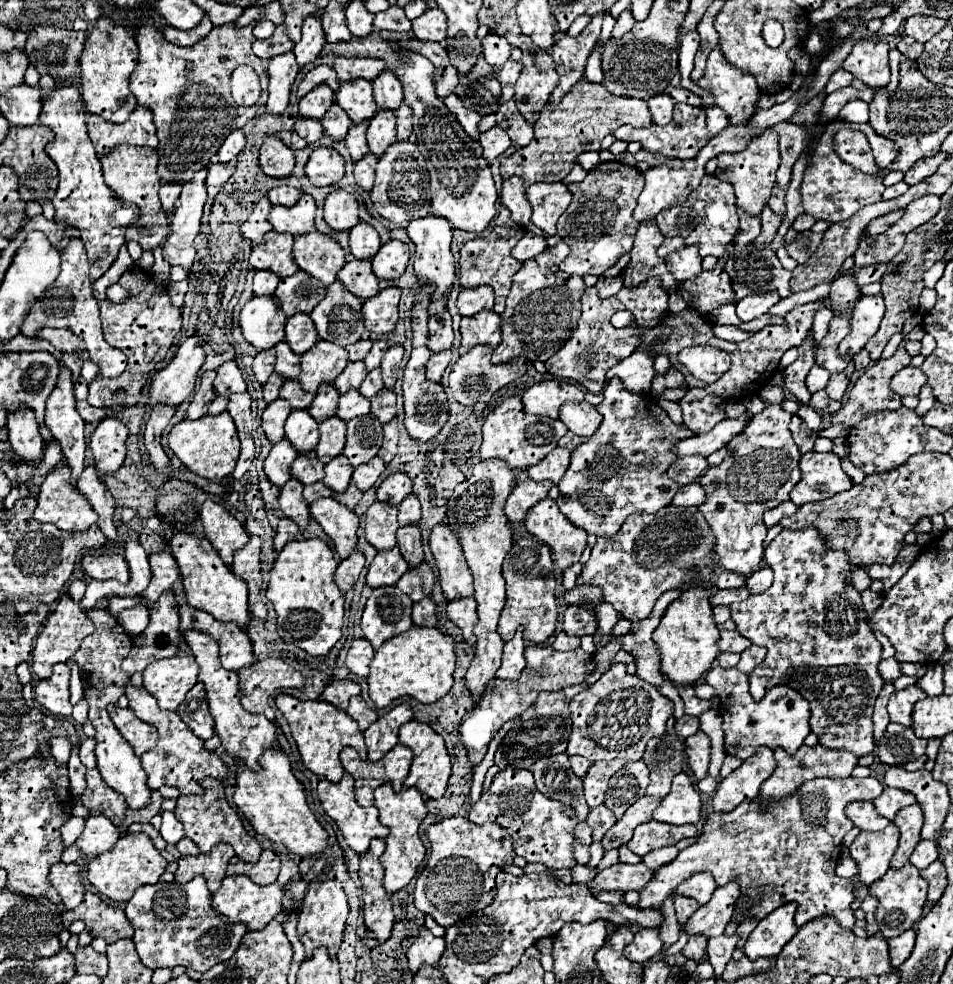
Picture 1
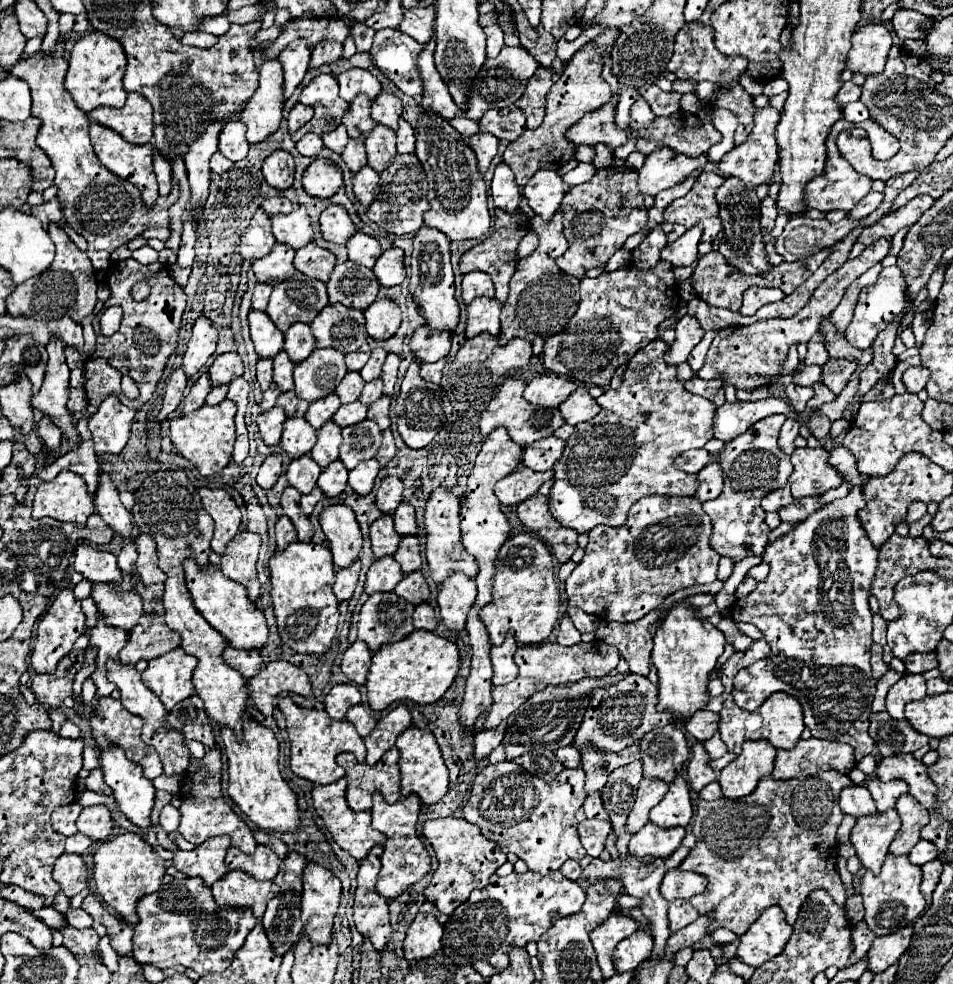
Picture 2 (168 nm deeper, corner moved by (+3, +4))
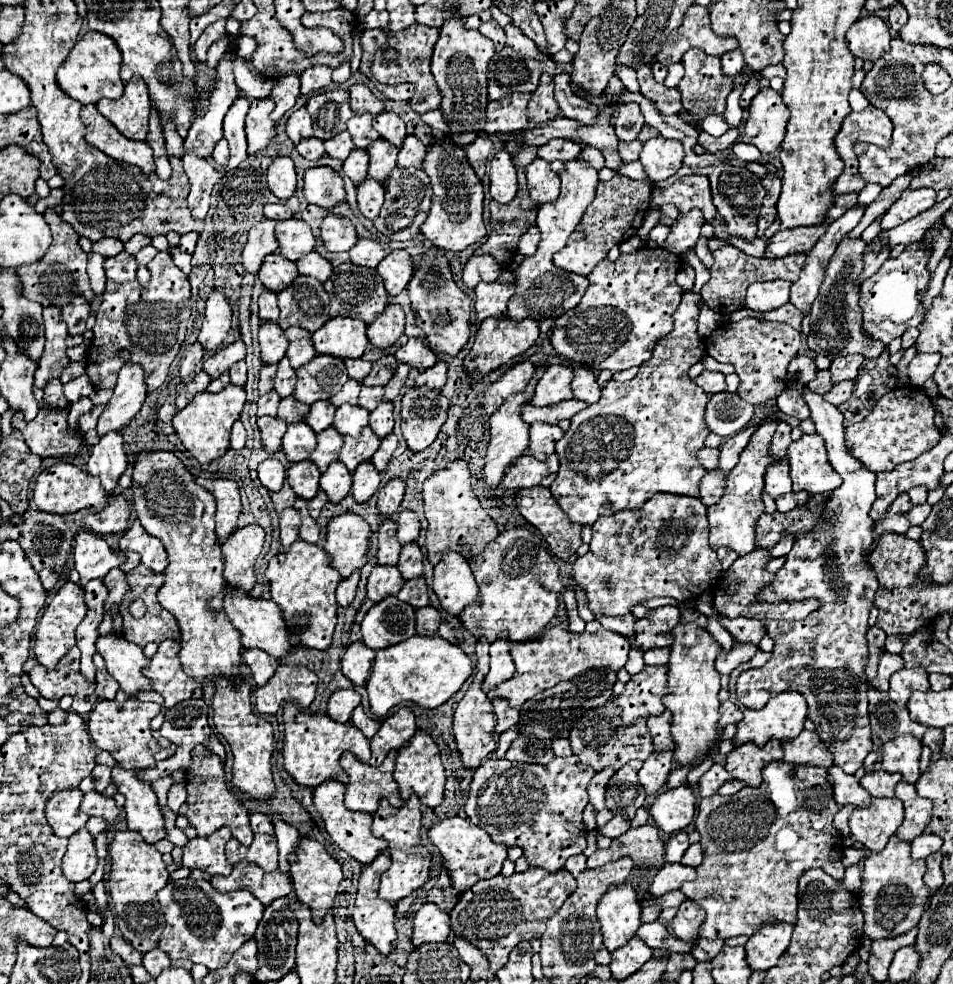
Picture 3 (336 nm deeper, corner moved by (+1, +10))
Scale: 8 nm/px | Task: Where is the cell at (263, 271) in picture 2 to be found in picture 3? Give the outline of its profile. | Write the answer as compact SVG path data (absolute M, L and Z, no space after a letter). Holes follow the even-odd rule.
M270 254L270 256L266 256L258 276L260 276L262 284L266 286L266 290L278 294L282 288L286 288L294 282L294 278L298 276L298 270L296 270L294 262L284 260L280 254Z

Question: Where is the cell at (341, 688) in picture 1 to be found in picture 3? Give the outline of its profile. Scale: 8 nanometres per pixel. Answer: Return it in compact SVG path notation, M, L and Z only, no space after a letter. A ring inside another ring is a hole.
M354 688L336 690L328 700L328 716L336 722L348 722L358 704L360 704L360 694Z

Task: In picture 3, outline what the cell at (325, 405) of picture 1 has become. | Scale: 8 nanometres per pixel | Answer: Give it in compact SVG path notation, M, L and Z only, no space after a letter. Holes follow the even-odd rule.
M320 400L320 402L312 404L310 414L306 416L306 424L318 434L318 432L322 432L322 430L332 426L334 412L336 412L336 408L328 400Z

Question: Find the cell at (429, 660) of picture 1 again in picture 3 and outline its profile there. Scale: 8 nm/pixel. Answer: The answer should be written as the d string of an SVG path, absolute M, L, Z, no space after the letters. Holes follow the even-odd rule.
M414 634L402 644L378 650L370 680L366 682L370 712L376 718L384 718L394 706L402 702L414 702L422 708L438 708L450 700L472 674L472 660L462 648L446 642L440 636Z

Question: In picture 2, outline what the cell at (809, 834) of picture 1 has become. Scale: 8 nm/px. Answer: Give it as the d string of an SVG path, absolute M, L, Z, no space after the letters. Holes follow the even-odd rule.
M838 770L820 772L818 776L796 776L792 780L774 780L772 776L768 776L760 780L752 794L740 800L718 798L714 802L698 802L698 810L692 824L692 832L698 838L698 842L678 868L708 878L706 914L712 912L712 926L708 932L716 928L728 928L734 934L742 936L748 930L748 926L754 920L758 920L758 916L768 906L774 904L784 910L788 924L793 926L798 918L800 906L808 898L808 892L816 888L826 890L836 904L844 906L846 892L836 870L836 830L844 818L844 812L832 806L836 806L838 796L846 786L854 786L854 782ZM790 804L798 804L798 822L792 814Z

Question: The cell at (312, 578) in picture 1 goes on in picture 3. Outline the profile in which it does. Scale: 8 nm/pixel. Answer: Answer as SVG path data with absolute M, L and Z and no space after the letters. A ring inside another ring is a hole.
M296 540L288 552L278 554L270 560L266 568L266 578L270 584L272 600L284 612L288 632L294 642L306 648L326 650L332 642L332 632L336 626L336 586L342 580L336 568L330 568L328 554L310 542Z

